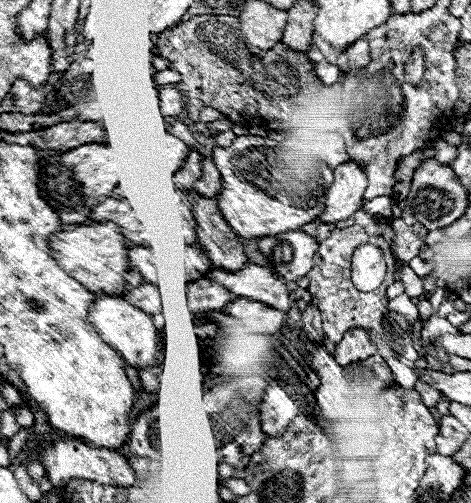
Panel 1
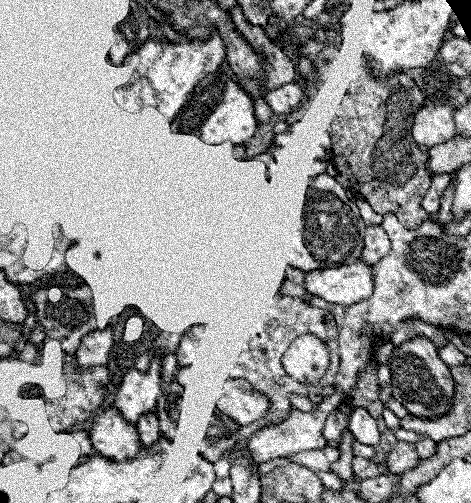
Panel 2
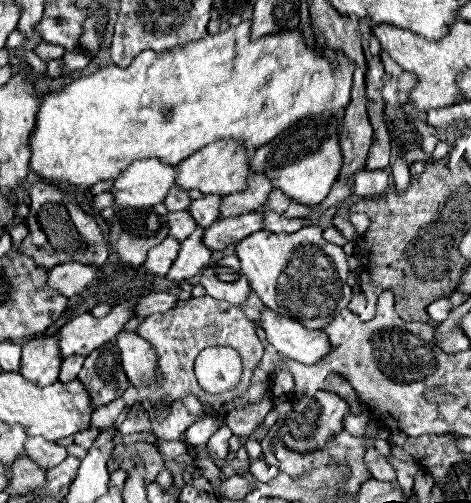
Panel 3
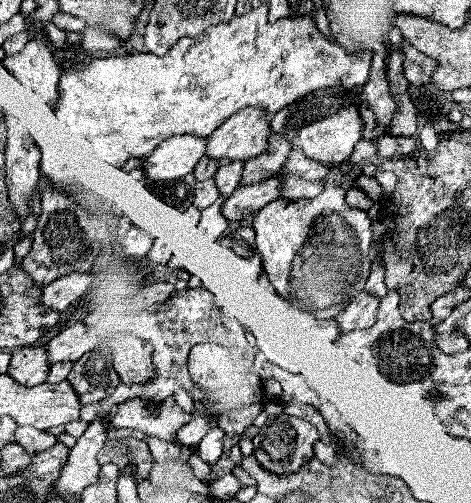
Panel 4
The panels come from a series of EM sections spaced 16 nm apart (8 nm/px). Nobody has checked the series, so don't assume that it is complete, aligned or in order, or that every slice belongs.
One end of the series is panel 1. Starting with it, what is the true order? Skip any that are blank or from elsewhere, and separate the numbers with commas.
1, 3, 4, 2

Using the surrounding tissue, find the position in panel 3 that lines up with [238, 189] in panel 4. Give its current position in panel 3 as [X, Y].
[216, 222]

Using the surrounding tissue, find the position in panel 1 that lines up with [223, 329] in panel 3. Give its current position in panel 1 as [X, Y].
[338, 262]

